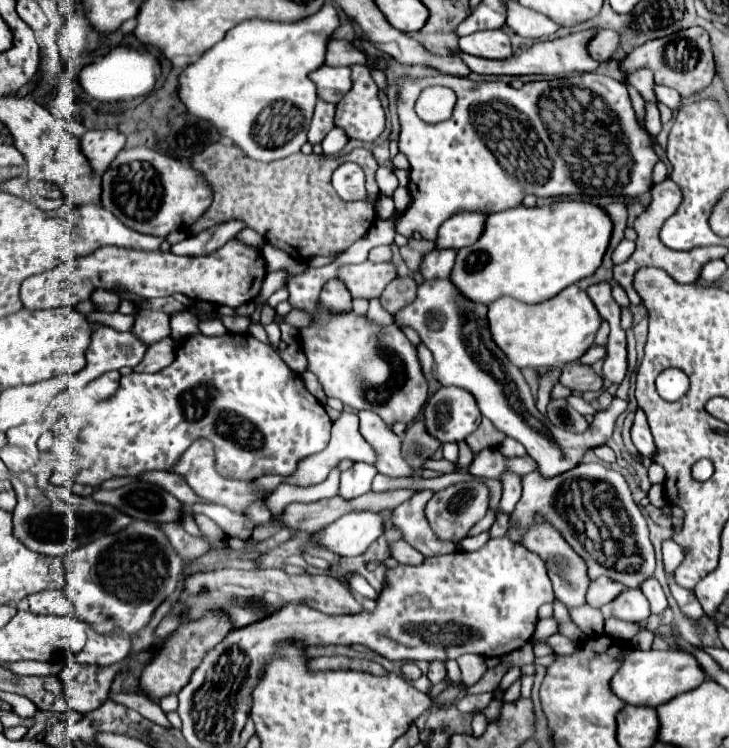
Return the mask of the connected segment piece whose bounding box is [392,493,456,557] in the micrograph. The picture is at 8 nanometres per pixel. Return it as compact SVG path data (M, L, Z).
M418 493L412 499L404 501L392 511L392 525L400 529L406 543L410 543L414 549L418 549L424 557L454 553L456 545L450 541L436 539L434 531L430 529L424 507L430 501L432 493Z

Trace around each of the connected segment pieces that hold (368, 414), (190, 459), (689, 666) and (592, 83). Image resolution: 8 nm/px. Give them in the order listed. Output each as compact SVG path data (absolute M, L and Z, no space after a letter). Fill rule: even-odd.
M360 411L360 433L376 451L376 469L378 473L390 477L414 475L400 455L400 437L390 429L390 425L380 419L374 411Z
M196 441L180 459L180 463L176 467L194 467L194 493L206 501L212 501L212 503L218 503L218 505L224 505L228 507L230 511L234 513L246 513L246 509L254 503L254 501L260 501L260 499L266 499L268 495L264 493L258 493L256 487L252 485L254 481L238 481L238 479L224 479L222 475L216 473L214 469L214 451L212 451L212 443L208 441Z
M634 649L626 661L620 665L616 675L610 681L612 693L618 695L628 705L644 705L644 707L658 707L670 699L674 699L680 693L692 691L700 683L704 683L706 673L694 659L694 655L684 651L640 651Z
M584 73L556 81L528 81L522 89L514 89L504 81L472 81L468 77L450 75L400 81L398 115L402 123L398 147L410 161L408 191L412 195L410 207L400 213L394 227L396 233L404 237L418 231L422 239L434 241L438 227L458 211L506 211L522 205L526 193L534 193L536 197L638 197L650 191L652 171L658 163L650 135L636 121L626 83L598 73ZM432 85L450 87L458 97L452 117L436 125L420 121L414 111L414 103L420 93Z

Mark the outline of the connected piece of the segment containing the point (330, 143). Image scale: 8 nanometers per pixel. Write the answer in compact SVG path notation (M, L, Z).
M334 127L322 141L322 147L324 147L324 153L326 155L334 155L341 151L348 142L348 137L344 131L340 131L338 127Z

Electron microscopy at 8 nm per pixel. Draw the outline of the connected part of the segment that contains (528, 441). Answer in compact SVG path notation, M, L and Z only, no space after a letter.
M434 279L424 281L418 287L418 297L396 313L396 323L398 327L408 325L418 331L422 343L434 355L436 379L442 385L454 385L470 391L482 415L488 417L502 433L520 441L528 455L538 463L538 471L542 475L558 475L560 471L568 471L568 467L576 467L588 449L604 445L612 437L616 419L626 411L628 403L614 397L606 409L596 411L588 431L582 435L562 435L562 429L552 425L546 415L536 409L530 387L526 385L520 369L512 367L496 343L492 343L486 311L486 307L468 303L468 299L464 299L448 279Z

